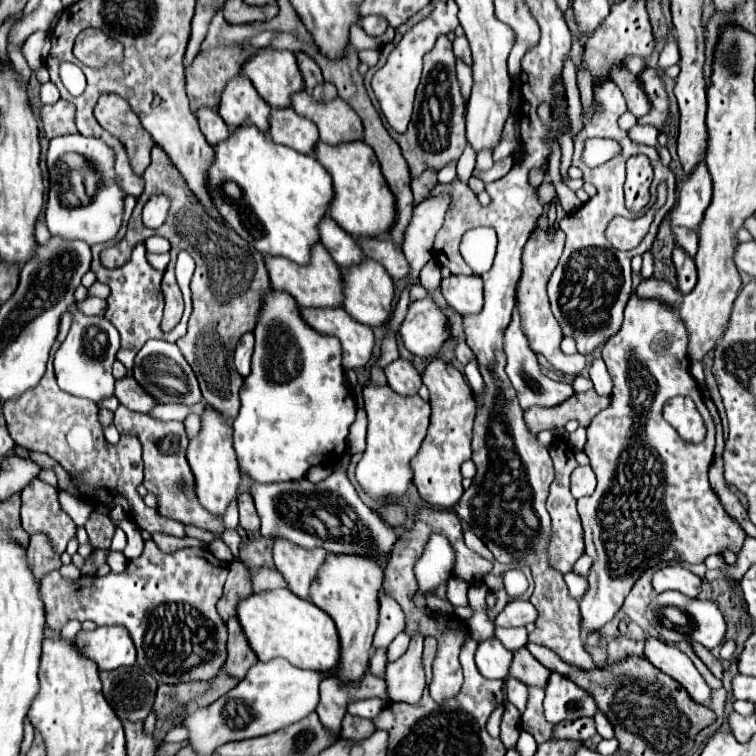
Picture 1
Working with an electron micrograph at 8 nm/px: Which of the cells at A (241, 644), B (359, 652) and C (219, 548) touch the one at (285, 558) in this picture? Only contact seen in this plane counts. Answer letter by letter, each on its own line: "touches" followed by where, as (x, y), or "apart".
A: apart
B: touches (316, 576)
C: apart

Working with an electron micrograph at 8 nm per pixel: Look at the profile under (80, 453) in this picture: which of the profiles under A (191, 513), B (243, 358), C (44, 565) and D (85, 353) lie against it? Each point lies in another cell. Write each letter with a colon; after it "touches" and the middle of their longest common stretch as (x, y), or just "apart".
A: touches (141, 450)
B: apart
C: apart
D: touches (54, 368)

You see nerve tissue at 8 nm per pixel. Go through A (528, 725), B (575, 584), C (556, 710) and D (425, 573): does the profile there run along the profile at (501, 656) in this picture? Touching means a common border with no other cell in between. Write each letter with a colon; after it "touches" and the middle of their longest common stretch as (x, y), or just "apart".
A: apart
B: apart
C: apart
D: apart

